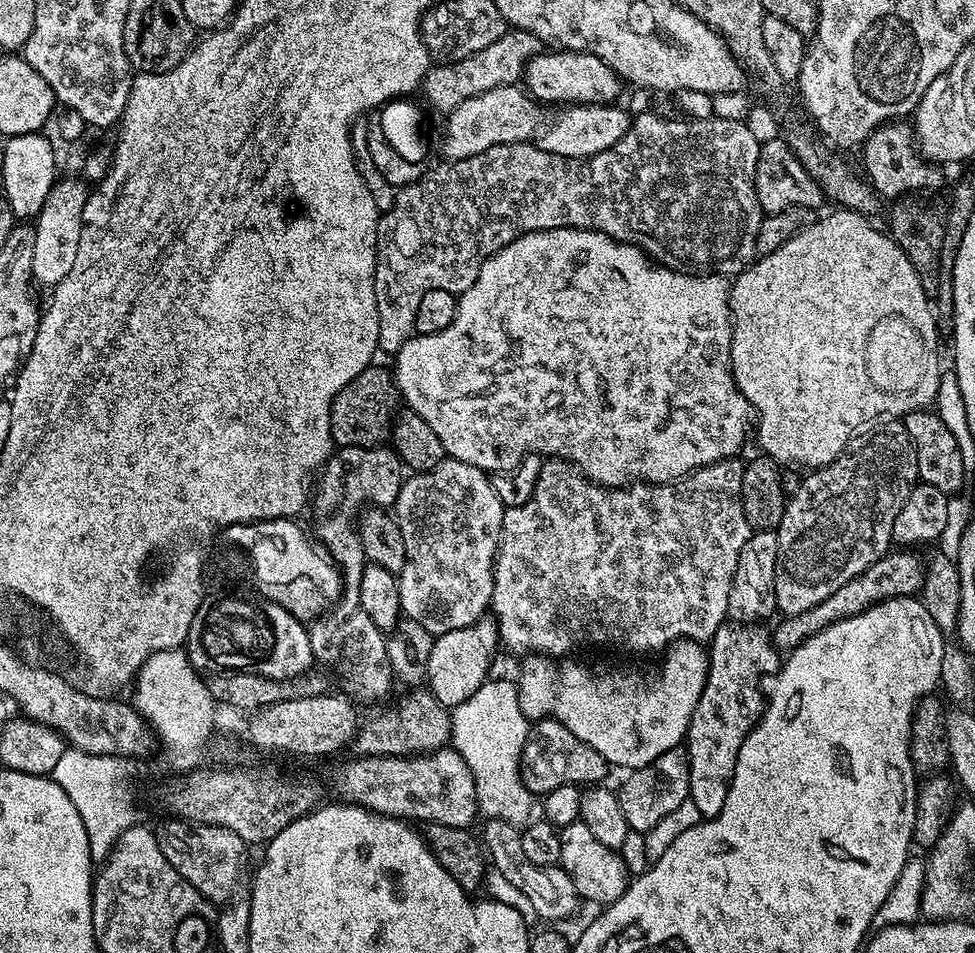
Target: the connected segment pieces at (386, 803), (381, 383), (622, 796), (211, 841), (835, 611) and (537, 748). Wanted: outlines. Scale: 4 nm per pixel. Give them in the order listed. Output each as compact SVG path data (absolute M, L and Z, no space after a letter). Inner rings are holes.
M445 746L437 752L425 752L422 756L363 756L352 758L349 764L340 764L328 776L326 788L333 792L341 804L358 804L371 812L383 812L409 822L424 820L428 824L468 828L471 820L478 816L476 783L470 766L457 754L455 748Z
M370 366L358 374L334 398L330 410L330 430L333 445L341 448L362 446L374 448L383 445L393 430L393 421L401 407L400 391L396 389L396 377L384 368Z
M683 747L666 750L666 754L654 758L654 762L631 769L625 776L628 777L625 778L624 785L618 788L618 797L622 814L633 833L643 834L650 831L658 826L658 822L662 822L662 818L666 818L666 814L682 806L682 802L690 798L690 766L687 751Z
M172 818L155 835L166 860L204 899L220 906L235 897L240 871L244 868L246 845L242 838L238 838L238 834L234 834L234 830L214 828L211 824L197 824L193 827L189 821Z
M892 550L882 557L874 566L862 570L858 578L850 578L846 586L838 586L830 598L826 598L818 606L806 610L797 616L784 616L781 624L772 632L772 643L777 649L791 650L806 642L814 634L818 634L831 624L844 620L847 616L862 614L870 606L881 604L884 600L893 600L899 596L916 596L923 589L926 564L919 560L912 550Z
M554 719L537 720L528 729L528 737L520 755L520 780L528 791L543 794L555 790L558 786L575 784L577 786L596 786L607 781L610 765L594 746L586 746L562 722Z

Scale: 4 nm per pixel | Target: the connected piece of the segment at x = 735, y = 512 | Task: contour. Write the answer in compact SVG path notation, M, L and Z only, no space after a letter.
M548 458L539 465L534 494L522 506L504 509L500 540L497 542L496 560L493 562L493 596L490 605L500 631L500 644L512 652L543 654L548 658L564 656L579 644L605 644L608 648L625 648L628 652L663 653L676 640L711 641L712 635L729 619L728 599L738 570L742 546L752 537L742 508L742 476L745 461L740 458L719 460L688 473L671 484L645 484L632 482L623 488L607 488L589 480L569 460Z

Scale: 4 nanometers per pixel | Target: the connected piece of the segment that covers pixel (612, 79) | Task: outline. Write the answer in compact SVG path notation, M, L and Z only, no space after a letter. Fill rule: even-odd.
M544 50L529 62L522 77L527 95L541 105L556 104L575 106L577 104L612 104L620 96L622 81L616 72L602 58L589 52L567 50ZM552 51L552 52L548 52Z

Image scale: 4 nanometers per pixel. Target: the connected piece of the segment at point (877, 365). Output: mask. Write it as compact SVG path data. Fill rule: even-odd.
M832 210L829 216L821 215L816 223L809 228L803 228L798 234L794 234L794 238L790 238L790 242L786 242L782 246L778 246L778 250L774 250L774 254L766 254L759 257L755 262L748 265L739 276L731 281L730 291L728 293L728 305L732 311L732 377L736 380L738 390L751 402L754 409L754 440L760 443L759 451L763 455L776 461L780 466L795 466L800 470L815 470L824 468L830 462L834 462L840 455L844 453L845 446L851 442L852 437L861 431L865 426L871 425L873 422L879 421L881 418L903 418L908 412L927 409L931 400L940 392L940 340L936 328L936 317L934 315L933 305L930 303L930 297L922 290L922 282L920 276L914 270L914 266L910 262L910 258L892 239L887 231L879 232L876 228L871 228L869 217L860 216L857 212L849 212L847 210Z

